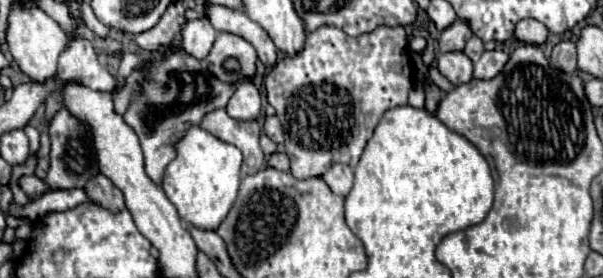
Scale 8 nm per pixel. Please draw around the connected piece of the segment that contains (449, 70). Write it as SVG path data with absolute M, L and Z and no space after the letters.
M447 52L437 58L439 72L453 84L461 86L473 78L473 64L463 52Z

